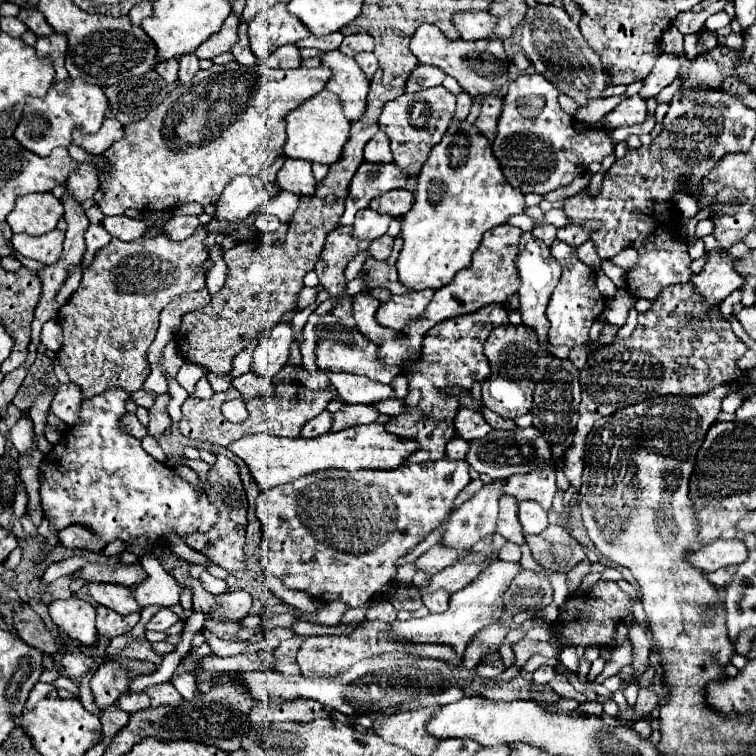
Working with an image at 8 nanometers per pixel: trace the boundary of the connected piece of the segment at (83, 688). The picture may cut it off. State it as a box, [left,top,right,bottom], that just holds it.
[79,669,100,717]

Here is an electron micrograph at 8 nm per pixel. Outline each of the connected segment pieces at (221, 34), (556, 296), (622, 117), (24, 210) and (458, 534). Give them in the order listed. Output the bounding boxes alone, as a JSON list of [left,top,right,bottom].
[[196,15,240,59],[546,239,606,347],[606,95,648,127],[6,193,64,235],[442,479,506,549]]

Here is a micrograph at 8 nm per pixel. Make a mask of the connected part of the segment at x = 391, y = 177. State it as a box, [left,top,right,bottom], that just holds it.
[346,161,408,211]

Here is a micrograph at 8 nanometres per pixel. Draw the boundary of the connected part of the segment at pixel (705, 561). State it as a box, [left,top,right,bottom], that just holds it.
[688,539,748,573]

